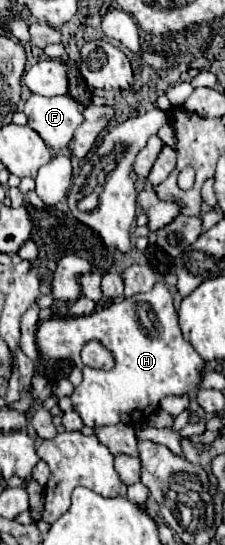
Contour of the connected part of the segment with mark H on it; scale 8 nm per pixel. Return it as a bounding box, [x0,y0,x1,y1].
[36,281,206,427]

